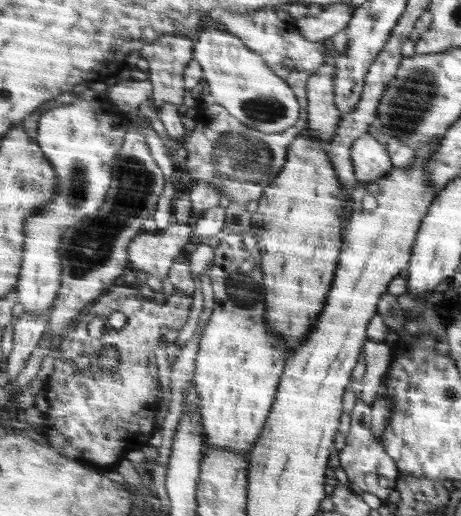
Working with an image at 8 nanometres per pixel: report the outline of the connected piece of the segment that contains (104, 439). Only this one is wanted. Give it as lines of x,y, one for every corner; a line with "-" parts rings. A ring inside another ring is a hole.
115,285
89,305
73,329
69,330
61,341
61,351
55,360
54,373
48,377
44,385
50,407
46,414
46,423
42,429
36,431
43,441
48,442
57,452
64,453
67,457
88,462
97,467
118,464
129,450
142,449
148,444
153,430
156,430
153,420
157,416
157,410
160,409
160,402
156,399
149,400
149,394
156,394
157,382
159,382
159,374
155,368
155,350
159,348
159,328
180,331
185,326
189,318
189,310
191,310
191,298
185,292
176,290
166,299
165,306
163,304
159,306
153,302
153,299
140,295
136,286
-
113,312
123,312
127,318
120,330
113,329
108,324
108,316
-
92,318
100,318
106,324
104,334
100,338
88,335
87,324
-
110,344
118,350
119,366
112,371
99,370
97,357
-
81,356
90,358
92,367
88,370
79,370
75,367
74,359

